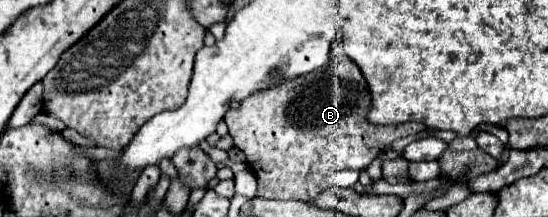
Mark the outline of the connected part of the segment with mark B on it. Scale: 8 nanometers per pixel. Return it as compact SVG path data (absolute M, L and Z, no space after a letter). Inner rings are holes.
M342 40L334 42L330 50L330 66L318 70L322 74L306 74L302 78L294 78L294 82L282 82L282 86L272 86L262 94L254 94L240 102L240 108L230 108L226 112L224 122L228 124L234 146L246 154L248 168L260 178L258 196L274 198L274 200L302 200L310 198L310 194L318 194L318 190L328 188L326 176L336 170L362 170L366 168L380 150L390 146L394 140L412 136L424 130L418 122L406 122L398 126L374 126L366 122L366 110L370 106L370 92L366 92L366 82L344 54Z

